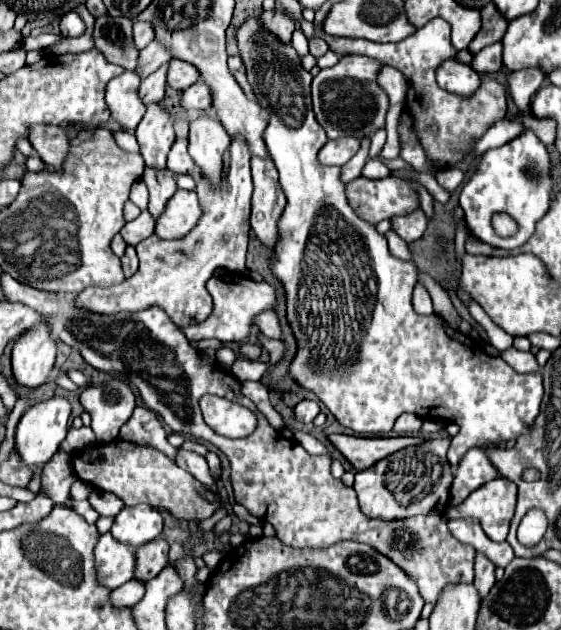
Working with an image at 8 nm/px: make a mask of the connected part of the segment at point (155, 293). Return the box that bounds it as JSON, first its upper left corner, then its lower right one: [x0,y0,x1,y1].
[77,139,251,327]

